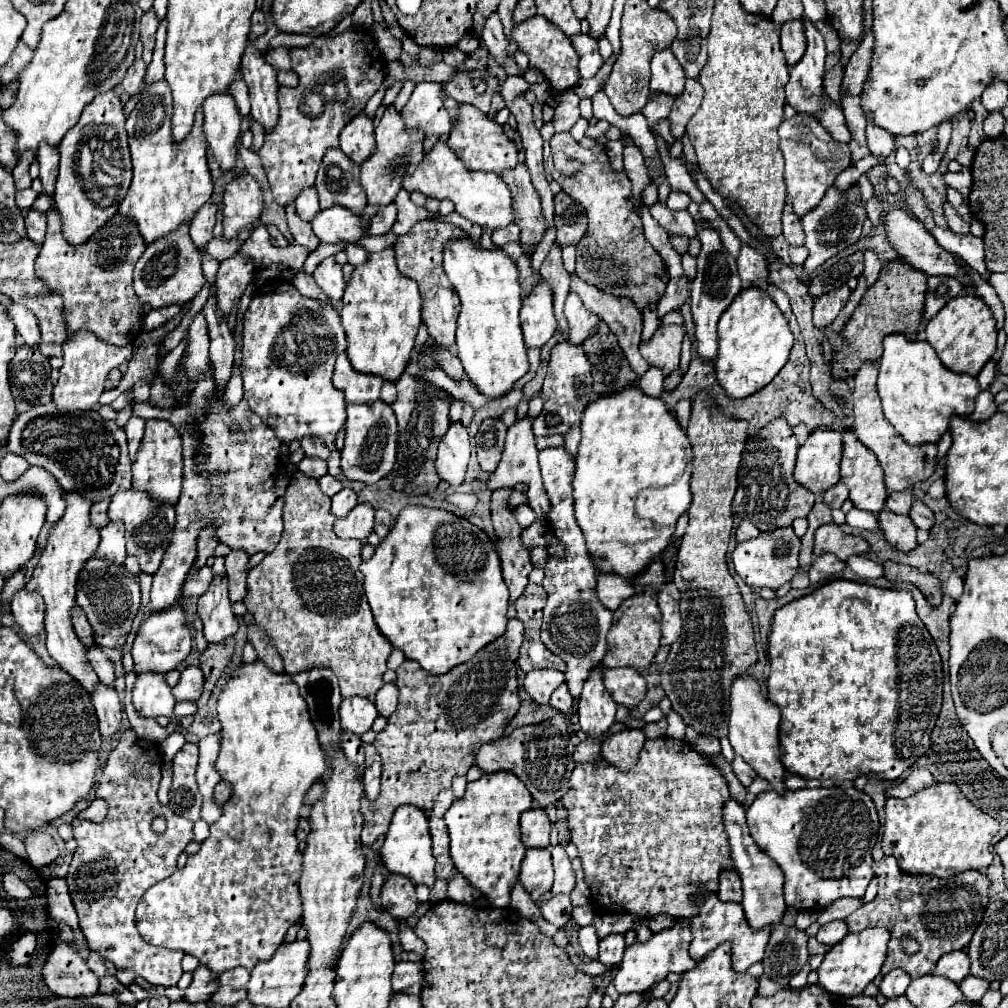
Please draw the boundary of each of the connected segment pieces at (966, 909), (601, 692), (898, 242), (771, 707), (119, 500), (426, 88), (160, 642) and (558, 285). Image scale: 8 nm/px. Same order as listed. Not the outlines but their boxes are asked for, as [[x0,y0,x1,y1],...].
[[849,856,989,978],[577,666,615,742],[883,208,969,286],[729,674,785,792],[107,490,175,574],[401,82,451,136],[131,604,193,676],[539,244,569,338]]

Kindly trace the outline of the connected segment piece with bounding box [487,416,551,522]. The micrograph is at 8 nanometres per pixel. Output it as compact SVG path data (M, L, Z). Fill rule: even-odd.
M529 416L519 418L513 426L509 426L505 448L503 448L503 458L501 458L497 470L491 474L487 486L491 490L497 490L497 488L503 488L503 486L515 486L515 482L527 482L529 484L529 504L537 512L537 516L543 522L547 522L549 520L549 512L551 512L551 502L549 502L547 492L543 488L543 480L541 480L541 472L539 472L539 462L537 462L537 452L539 450L535 446L533 420Z

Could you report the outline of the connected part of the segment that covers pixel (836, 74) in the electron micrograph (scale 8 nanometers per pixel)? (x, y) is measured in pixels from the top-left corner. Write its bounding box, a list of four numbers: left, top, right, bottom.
[824,63,845,106]

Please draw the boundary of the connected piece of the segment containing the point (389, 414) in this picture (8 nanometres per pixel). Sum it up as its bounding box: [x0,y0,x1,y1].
[341,398,397,484]

